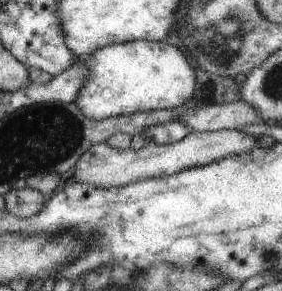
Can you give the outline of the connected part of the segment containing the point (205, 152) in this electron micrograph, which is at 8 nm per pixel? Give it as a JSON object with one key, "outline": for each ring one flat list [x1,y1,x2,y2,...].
{"outline":[[215,130,212,132,187,132,185,137,175,143,165,145,147,143,145,147,138,150,131,148,116,150,105,142,93,144,85,148,76,161,71,181,100,188,116,188,129,182,165,177,230,155,247,153,251,148,258,146,256,139,257,137,239,130]]}

